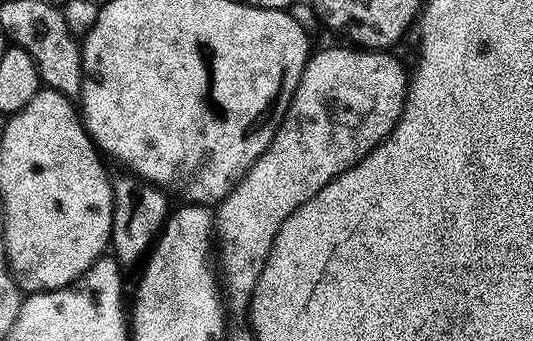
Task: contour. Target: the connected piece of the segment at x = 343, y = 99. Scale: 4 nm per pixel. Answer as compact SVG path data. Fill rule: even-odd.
M339 45L343 47L327 47L324 51L319 51L310 56L307 60L307 64L305 65L305 69L301 73L301 77L299 78L299 84L297 85L297 89L293 93L293 97L291 98L291 104L287 107L287 112L283 115L283 122L279 124L279 128L275 130L275 136L273 137L273 141L264 149L263 152L257 157L257 161L253 161L253 165L250 167L249 170L245 174L243 174L242 179L239 180L239 184L235 186L228 193L227 196L223 198L223 202L218 204L217 210L214 212L213 218L215 220L215 229L217 232L217 267L218 270L221 272L221 283L222 286L225 288L225 299L226 302L229 304L230 310L232 312L235 311L243 311L245 312L252 306L252 296L255 294L255 287L259 284L259 278L261 277L261 273L263 272L263 266L265 265L265 261L269 257L269 253L271 252L271 246L273 245L273 241L277 237L277 233L281 229L281 225L285 225L285 221L291 214L294 213L301 205L305 205L305 201L309 201L313 198L317 193L321 193L321 189L325 189L328 187L330 183L337 179L341 173L345 173L351 167L357 166L358 163L362 163L363 158L365 158L368 153L375 147L380 147L383 142L389 137L389 133L392 129L397 125L397 121L401 117L401 113L403 112L403 106L405 105L405 97L407 96L407 84L409 82L409 71L402 67L401 64L398 63L397 60L394 59L394 54L388 53L386 51L368 51L366 49L356 49L354 46L351 45Z

